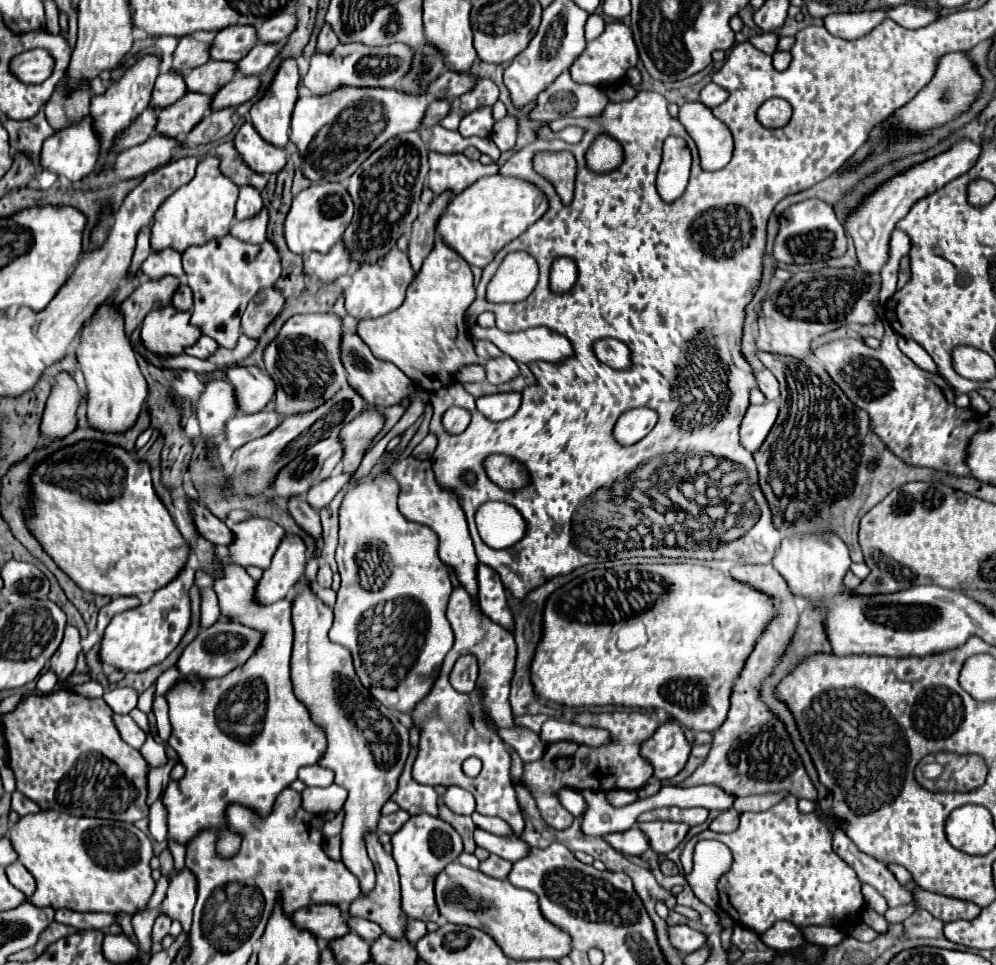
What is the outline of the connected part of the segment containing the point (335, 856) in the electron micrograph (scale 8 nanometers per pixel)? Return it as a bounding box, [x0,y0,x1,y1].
[323,836,341,860]

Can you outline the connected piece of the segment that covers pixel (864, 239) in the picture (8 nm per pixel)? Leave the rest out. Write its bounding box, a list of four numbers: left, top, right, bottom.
[846,139,980,273]

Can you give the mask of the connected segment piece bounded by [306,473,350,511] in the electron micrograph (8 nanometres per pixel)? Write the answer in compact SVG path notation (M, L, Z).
M334 473L332 477L328 477L328 481L322 481L320 485L314 485L310 491L308 491L308 495L306 495L306 501L310 503L310 507L314 509L314 511L320 511L322 507L326 507L332 499L334 499L334 495L348 483L348 475L344 475L344 473Z

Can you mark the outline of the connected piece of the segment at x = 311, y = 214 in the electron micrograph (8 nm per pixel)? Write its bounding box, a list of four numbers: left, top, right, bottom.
[284,183,354,255]

